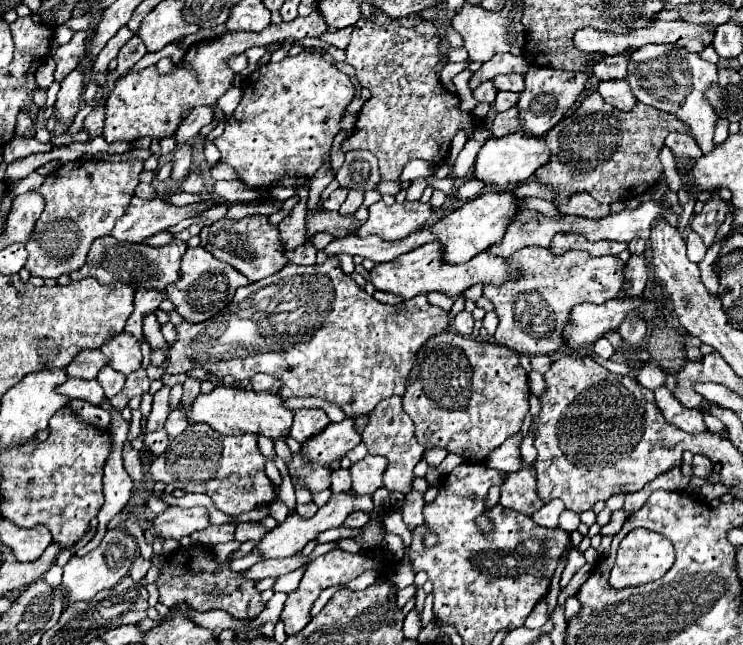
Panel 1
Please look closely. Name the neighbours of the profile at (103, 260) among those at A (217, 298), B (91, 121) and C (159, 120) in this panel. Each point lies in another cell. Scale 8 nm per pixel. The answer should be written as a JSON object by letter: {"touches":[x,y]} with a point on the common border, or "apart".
{"A":{"touches":[179,270]},"B":"apart","C":"apart"}

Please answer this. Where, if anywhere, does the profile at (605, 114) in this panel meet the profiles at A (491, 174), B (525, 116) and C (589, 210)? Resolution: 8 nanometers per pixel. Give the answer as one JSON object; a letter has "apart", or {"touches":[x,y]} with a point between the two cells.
{"A":{"touches":[548,159]},"B":{"touches":[554,125]},"C":{"touches":[587,193]}}

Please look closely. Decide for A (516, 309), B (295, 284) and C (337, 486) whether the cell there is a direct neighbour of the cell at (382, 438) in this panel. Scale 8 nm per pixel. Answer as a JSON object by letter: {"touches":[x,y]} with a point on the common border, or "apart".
{"A":"apart","B":{"touches":[377,404]},"C":"apart"}

